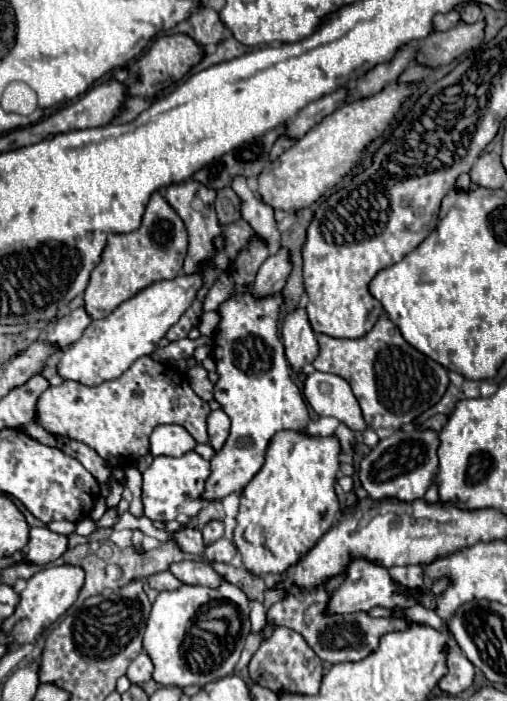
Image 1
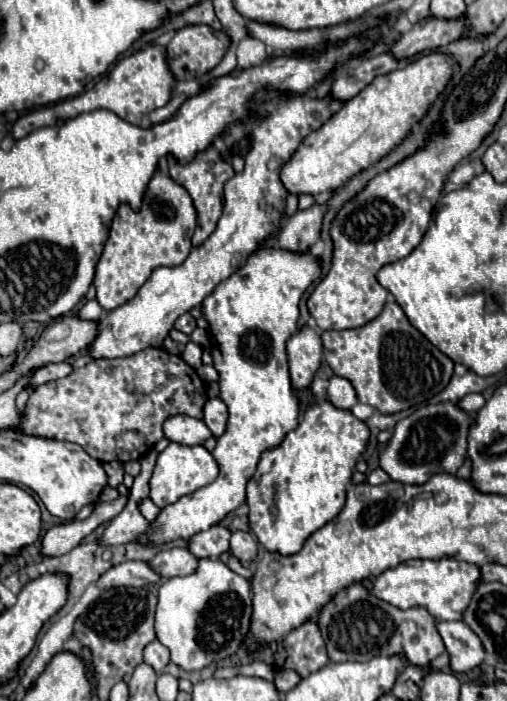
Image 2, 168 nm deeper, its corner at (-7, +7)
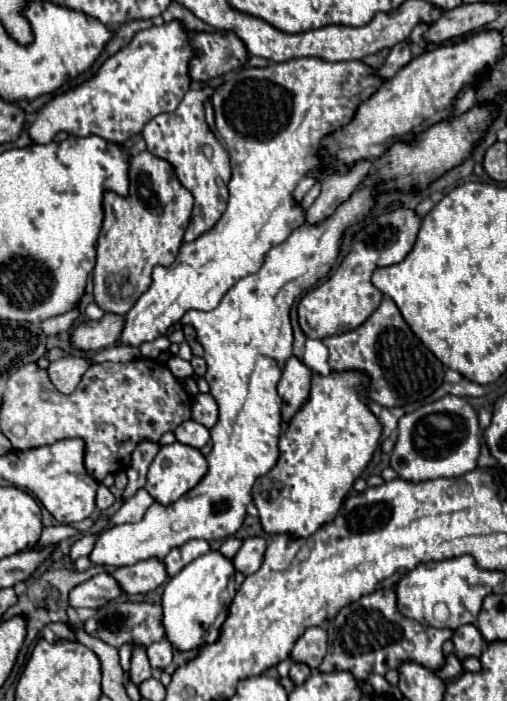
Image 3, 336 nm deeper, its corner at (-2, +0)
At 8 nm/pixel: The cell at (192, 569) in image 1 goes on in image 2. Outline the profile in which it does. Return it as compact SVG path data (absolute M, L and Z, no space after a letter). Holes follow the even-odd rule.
M168 548L160 550L154 558L148 560L148 566L162 578L172 578L172 576L186 576L196 568L196 560L186 548Z

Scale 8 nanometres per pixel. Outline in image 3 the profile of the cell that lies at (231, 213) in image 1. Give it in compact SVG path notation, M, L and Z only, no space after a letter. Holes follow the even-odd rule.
M315 57L291 59L285 63L275 63L269 67L247 67L225 75L225 83L215 89L211 103L215 109L215 125L217 133L223 139L229 155L231 155L231 179L227 183L229 201L227 209L217 221L217 225L203 233L199 239L191 243L183 243L179 257L171 267L157 265L153 269L151 287L137 299L133 309L125 315L125 325L119 335L119 341L129 347L141 347L147 341L155 341L165 335L173 323L177 323L189 309L211 311L219 305L223 295L239 281L241 277L259 271L265 253L283 243L291 231L303 225L305 211L295 205L291 193L299 179L305 177L319 159L315 149L327 133L343 127L355 115L355 109L361 101L371 97L383 79L373 75L373 69L361 61L341 61L329 63Z

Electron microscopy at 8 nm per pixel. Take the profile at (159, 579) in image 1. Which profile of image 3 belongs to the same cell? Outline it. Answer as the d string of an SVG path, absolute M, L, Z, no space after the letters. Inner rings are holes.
M99 573L89 581L81 583L79 587L75 587L69 595L69 603L71 607L97 609L109 603L111 599L117 599L121 593L123 589L119 587L119 583L115 583L115 579L111 579L111 573Z

